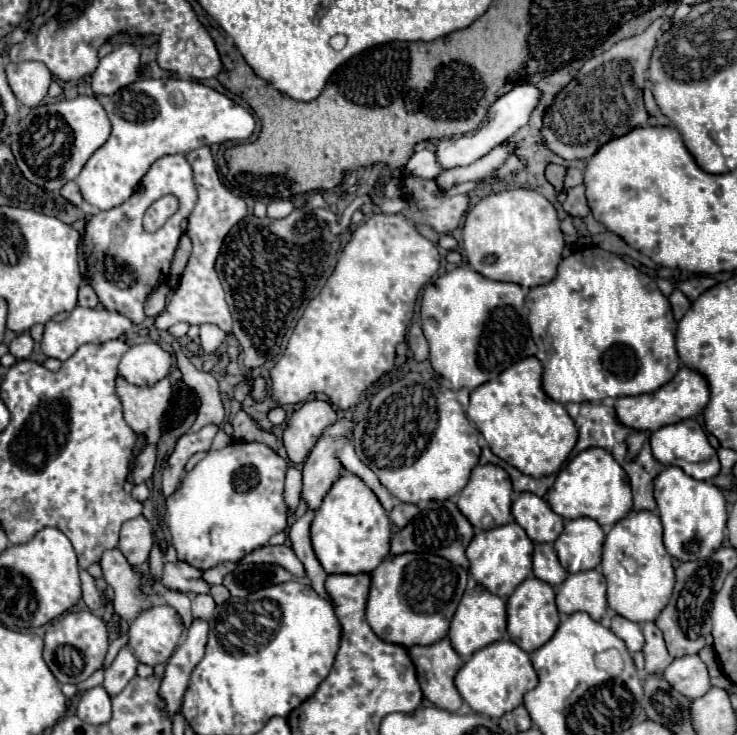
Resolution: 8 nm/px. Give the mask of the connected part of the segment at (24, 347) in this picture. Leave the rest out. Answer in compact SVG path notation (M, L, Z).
M26 331L26 333L16 335L8 347L10 347L10 353L12 353L16 359L28 359L28 355L30 355L32 349L34 349L34 339L32 339L30 333Z

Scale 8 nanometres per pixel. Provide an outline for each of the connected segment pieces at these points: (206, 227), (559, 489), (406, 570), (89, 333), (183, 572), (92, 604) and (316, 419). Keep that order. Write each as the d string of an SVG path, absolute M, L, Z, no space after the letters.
M198 147L198 149L190 151L186 155L186 161L192 167L194 185L198 191L198 201L192 209L192 213L188 215L188 227L186 227L186 235L192 239L192 255L190 255L186 267L214 267L216 255L224 243L224 237L242 217L246 217L248 209L246 209L244 199L240 199L240 196L222 185L210 147Z
M600 447L578 453L556 477L552 489L546 493L550 507L564 519L590 517L600 525L614 525L632 509L632 489L626 471L614 461L614 457Z
M402 553L402 555L388 557L378 565L376 571L372 571L370 597L366 605L368 625L380 639L388 643L396 643L404 647L436 643L448 635L452 615L466 589L466 577L468 571L464 567L454 567L450 561L432 553Z
M76 307L68 319L60 321L60 323L54 323L54 321L48 321L44 325L44 337L40 341L40 347L42 347L42 353L46 357L56 357L60 361L66 361L70 355L76 353L76 349L84 343L106 343L106 341L112 341L112 339L118 339L122 337L126 331L130 329L130 319L116 313L116 311L108 311L104 307L96 307L96 309L84 309L84 307Z
M178 561L178 563L164 563L160 583L168 589L182 591L182 593L208 593L208 583L202 579L202 571L196 567Z
M80 571L80 579L82 579L82 599L84 603L88 605L88 609L100 609L104 603L102 603L102 597L94 585L94 577L88 573L88 571Z
M322 399L306 401L300 409L296 409L284 431L284 447L290 461L294 465L300 465L324 433L324 429L334 421L336 411L328 401Z

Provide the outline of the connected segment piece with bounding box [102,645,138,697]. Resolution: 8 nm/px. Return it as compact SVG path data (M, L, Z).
M124 645L118 651L112 665L104 671L104 683L102 685L110 697L118 695L128 685L128 681L136 675L136 667L138 667L138 659L134 657L132 649L128 645Z

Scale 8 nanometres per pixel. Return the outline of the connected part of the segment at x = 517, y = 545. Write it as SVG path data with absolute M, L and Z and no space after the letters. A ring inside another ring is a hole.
M508 523L488 531L478 531L466 549L472 577L480 585L488 587L488 591L492 591L494 595L500 595L502 599L508 599L512 591L526 577L532 575L532 553L534 553L534 543L528 539L526 531L518 523Z

